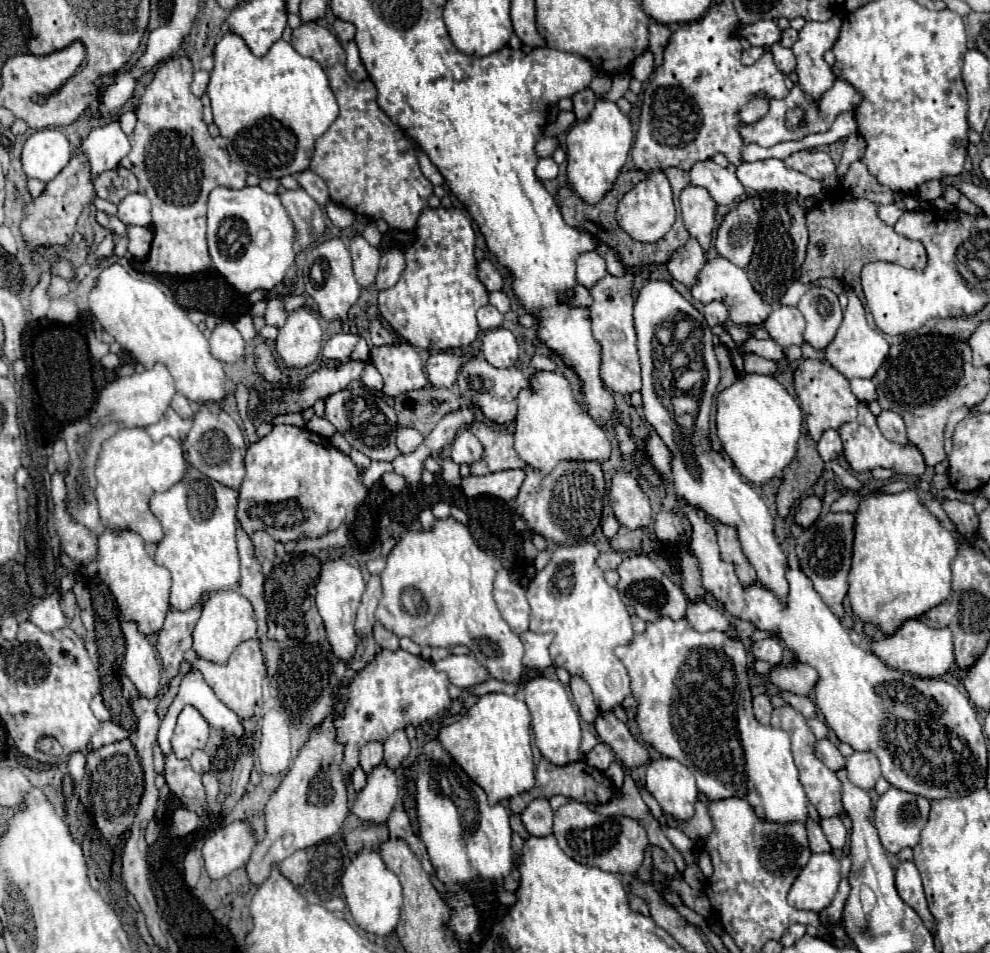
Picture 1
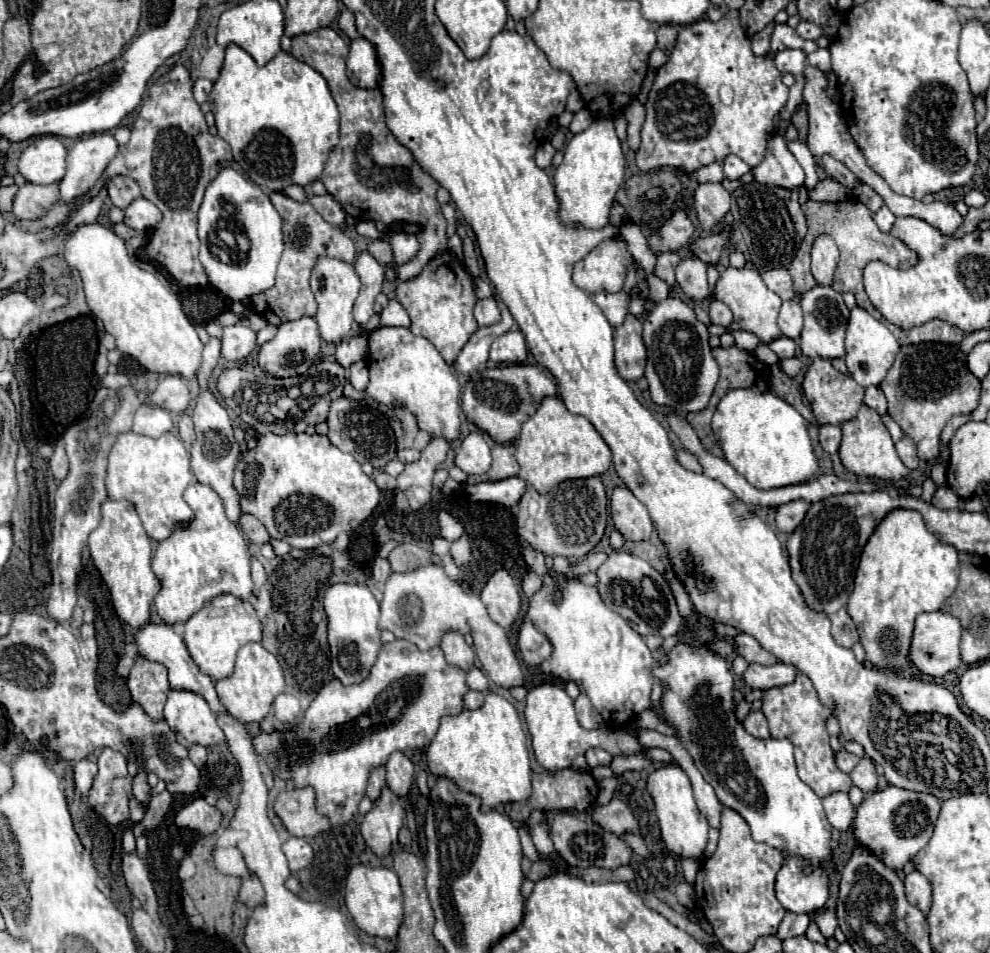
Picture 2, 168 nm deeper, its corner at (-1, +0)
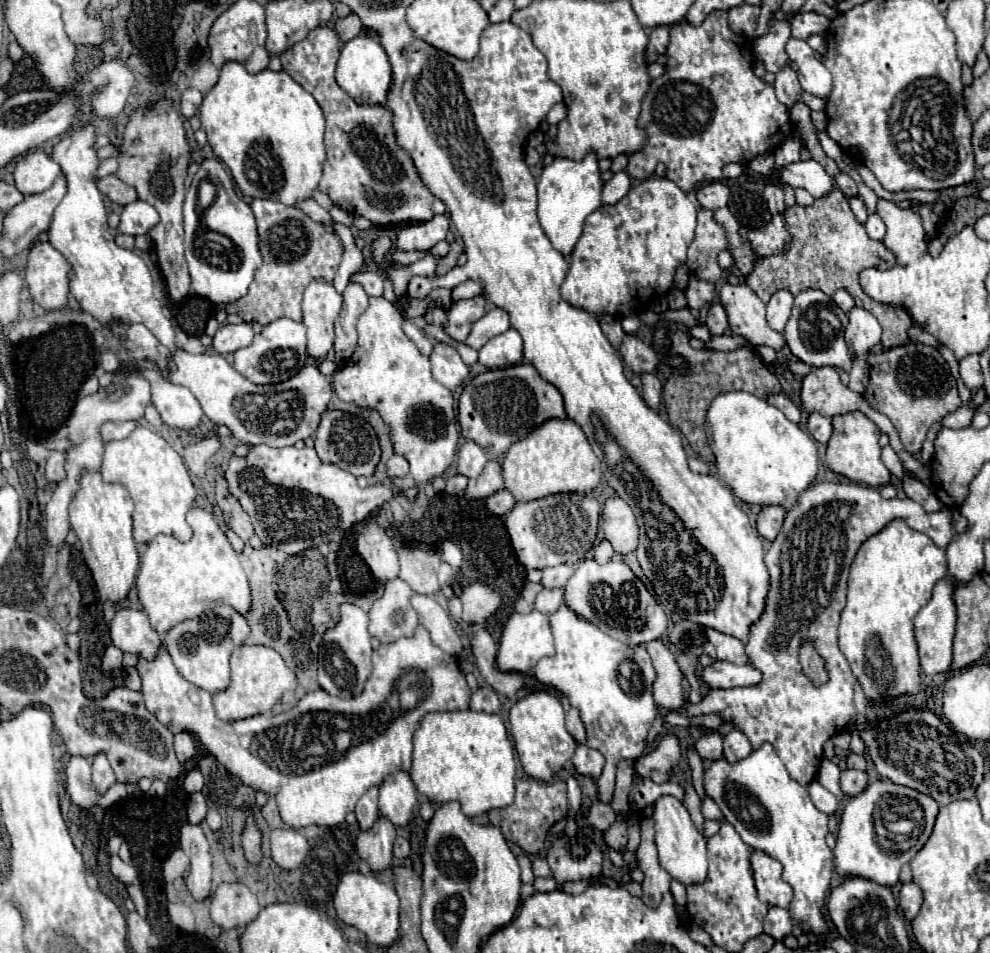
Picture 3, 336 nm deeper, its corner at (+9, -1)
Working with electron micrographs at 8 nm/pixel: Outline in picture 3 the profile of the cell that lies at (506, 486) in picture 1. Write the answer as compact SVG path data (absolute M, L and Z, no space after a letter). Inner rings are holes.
M502 489L502 491L494 493L494 495L490 495L484 503L486 503L486 507L488 507L490 513L494 513L494 515L506 515L516 505L516 499L512 497L510 491Z

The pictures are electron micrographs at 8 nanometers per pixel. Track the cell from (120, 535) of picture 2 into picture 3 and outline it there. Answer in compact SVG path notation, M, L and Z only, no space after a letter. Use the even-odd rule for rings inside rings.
M98 471L80 477L80 489L70 505L70 525L82 543L82 555L92 571L102 601L112 599L118 603L134 585L140 557L132 537L132 511L134 505L124 485L106 483Z

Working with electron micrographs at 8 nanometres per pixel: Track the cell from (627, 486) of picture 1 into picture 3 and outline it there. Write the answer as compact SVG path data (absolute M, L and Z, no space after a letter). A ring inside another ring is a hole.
M618 495L606 499L602 519L604 519L604 535L612 543L614 551L618 555L634 553L638 545L638 525L628 503Z

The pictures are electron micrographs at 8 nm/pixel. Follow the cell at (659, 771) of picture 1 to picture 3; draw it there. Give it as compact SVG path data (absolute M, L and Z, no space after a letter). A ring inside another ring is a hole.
M660 797L654 803L654 821L656 821L656 845L660 855L660 865L670 873L672 879L682 885L698 885L704 883L708 871L708 855L706 855L706 839L696 831L686 807L676 797Z

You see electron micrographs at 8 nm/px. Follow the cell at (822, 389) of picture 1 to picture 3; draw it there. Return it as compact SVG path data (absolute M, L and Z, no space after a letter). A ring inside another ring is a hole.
M832 367L812 369L812 373L810 373L810 375L806 375L806 377L804 377L804 381L802 381L802 393L800 393L800 399L802 399L802 405L804 405L804 409L806 409L808 413L818 411L818 413L820 413L820 415L824 415L824 417L834 417L834 415L848 413L848 411L862 411L866 417L870 417L870 419L872 419L872 421L880 427L880 431L884 431L884 433L890 437L890 445L894 447L894 451L896 451L896 453L898 453L898 457L902 459L904 467L906 467L908 471L916 473L916 477L918 477L922 483L926 483L926 485L930 483L930 481L928 481L928 477L930 477L928 467L926 467L924 463L920 463L916 457L912 457L910 453L906 453L906 451L902 449L902 443L900 443L898 433L896 433L894 425L890 423L890 419L888 419L888 417L884 417L882 413L874 411L874 409L866 403L866 399L864 399L860 393L854 393L854 391L850 391L848 387L844 387L844 385L840 383L840 377L838 377L836 369L832 369Z

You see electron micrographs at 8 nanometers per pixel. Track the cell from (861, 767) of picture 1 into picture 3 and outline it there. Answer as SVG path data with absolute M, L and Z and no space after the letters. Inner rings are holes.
M846 769L842 775L840 775L840 789L844 795L848 797L854 797L858 793L862 793L868 785L868 775L864 771L858 771L858 769Z

